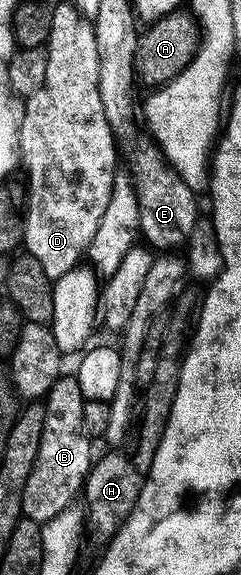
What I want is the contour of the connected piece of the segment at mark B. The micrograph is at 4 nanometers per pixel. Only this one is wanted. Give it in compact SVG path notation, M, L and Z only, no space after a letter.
M63 374L44 397L46 416L44 417L44 433L40 437L40 453L36 453L36 465L32 465L32 473L28 473L28 485L24 485L22 498L22 513L25 518L36 521L39 525L46 523L52 517L64 513L75 502L74 497L83 490L86 476L90 474L92 458L90 459L91 436L86 433L84 425L84 405L86 398L80 393L80 385L73 374Z

